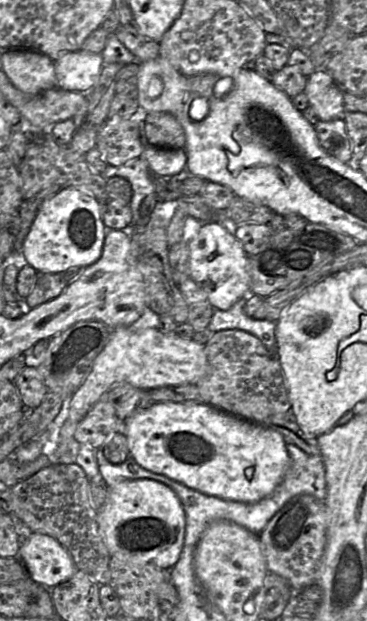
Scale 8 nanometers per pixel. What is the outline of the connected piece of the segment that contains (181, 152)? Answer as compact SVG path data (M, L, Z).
M146 145L142 157L148 163L149 169L164 177L178 175L187 166L185 149L171 149Z

